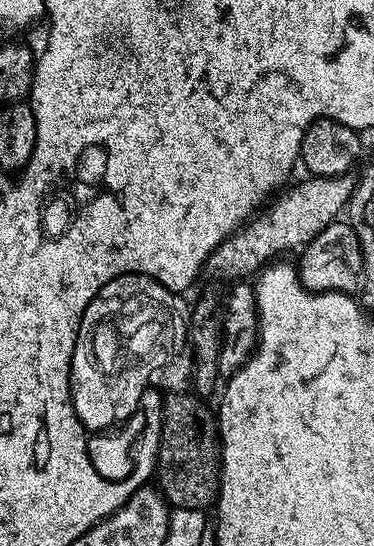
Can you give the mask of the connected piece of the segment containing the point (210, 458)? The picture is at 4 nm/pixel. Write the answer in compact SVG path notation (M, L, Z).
M171 392L162 399L161 436L157 459L157 489L168 507L206 511L219 497L220 459L217 457L217 418L202 397Z

